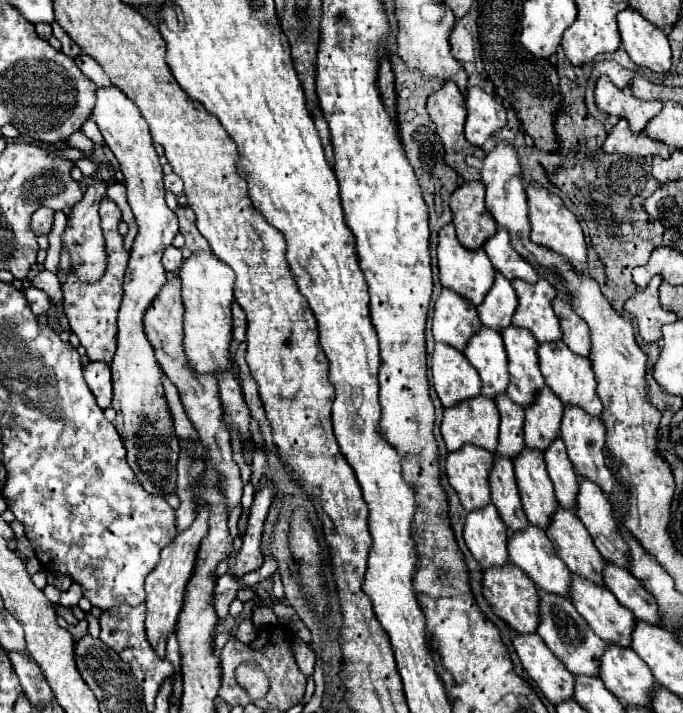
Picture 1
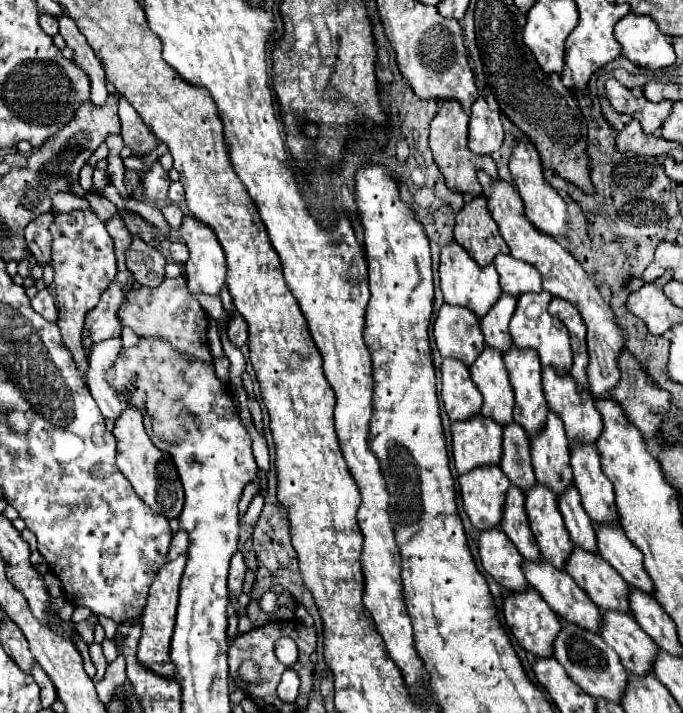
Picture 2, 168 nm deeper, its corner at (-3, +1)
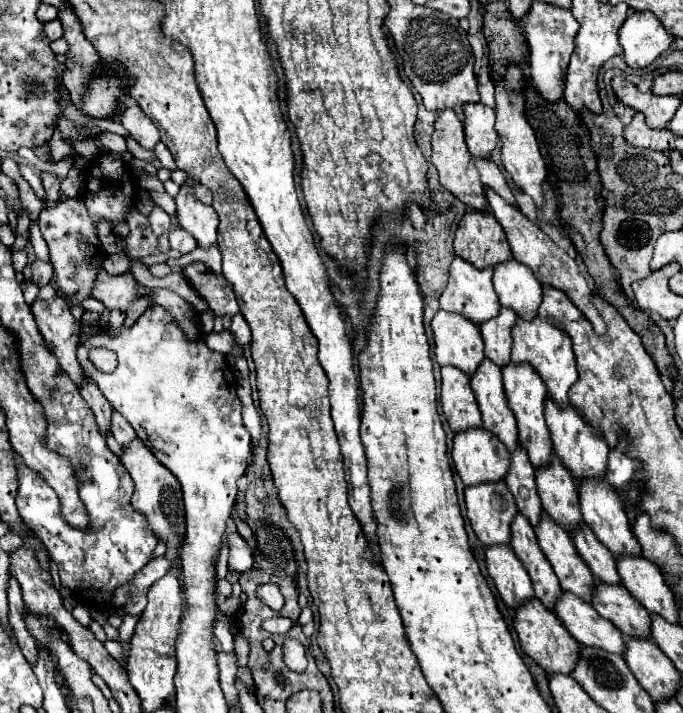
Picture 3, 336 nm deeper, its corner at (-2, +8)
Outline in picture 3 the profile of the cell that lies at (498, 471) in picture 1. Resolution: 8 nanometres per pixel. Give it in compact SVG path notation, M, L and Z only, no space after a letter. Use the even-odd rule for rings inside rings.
M518 511L510 529L512 529L510 547L514 549L514 553L524 563L524 567L532 579L536 597L548 609L554 611L554 603L560 595L560 583L558 583L558 577L556 577L552 565L548 563L548 559L544 557L542 549L536 543L536 535L534 535L530 521Z

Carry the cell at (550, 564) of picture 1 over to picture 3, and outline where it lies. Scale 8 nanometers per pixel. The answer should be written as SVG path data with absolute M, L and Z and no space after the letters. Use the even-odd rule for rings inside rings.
M562 591L556 601L556 615L578 643L622 655L624 637L620 629L616 629L612 621L600 617L596 609L578 595Z

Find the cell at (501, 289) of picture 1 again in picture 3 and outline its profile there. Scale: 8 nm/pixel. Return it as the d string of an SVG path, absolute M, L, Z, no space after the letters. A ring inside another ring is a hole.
M500 307L500 313L496 317L480 323L480 333L486 345L486 357L500 367L510 361L508 353L512 347L512 321L516 321L516 313L510 307Z

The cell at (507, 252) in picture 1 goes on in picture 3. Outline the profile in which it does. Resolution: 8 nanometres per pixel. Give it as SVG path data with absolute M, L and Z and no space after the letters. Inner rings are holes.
M510 259L494 267L494 289L500 305L516 309L520 317L532 317L542 303L542 285L528 265Z

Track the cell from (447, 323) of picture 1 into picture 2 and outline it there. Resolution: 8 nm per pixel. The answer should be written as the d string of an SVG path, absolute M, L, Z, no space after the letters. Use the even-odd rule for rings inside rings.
M451 304L441 306L433 324L433 336L443 358L457 358L465 366L477 360L485 348L477 320L479 318L473 316L469 308Z

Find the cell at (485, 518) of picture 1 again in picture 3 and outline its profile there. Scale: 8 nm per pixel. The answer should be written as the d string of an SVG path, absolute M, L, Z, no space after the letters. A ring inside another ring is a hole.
M510 545L486 547L486 565L500 597L508 607L518 607L522 601L534 595L526 567Z

